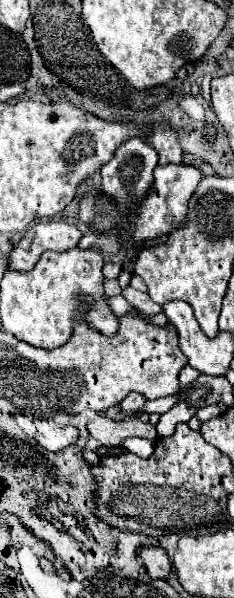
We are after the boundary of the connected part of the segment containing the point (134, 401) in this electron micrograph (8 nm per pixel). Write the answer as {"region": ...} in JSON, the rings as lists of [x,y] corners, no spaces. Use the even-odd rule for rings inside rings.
{"region":[[[132,392],[132,394],[128,394],[128,396],[120,402],[120,408],[122,408],[124,412],[136,412],[136,410],[140,410],[144,404],[146,404],[144,396]]]}

